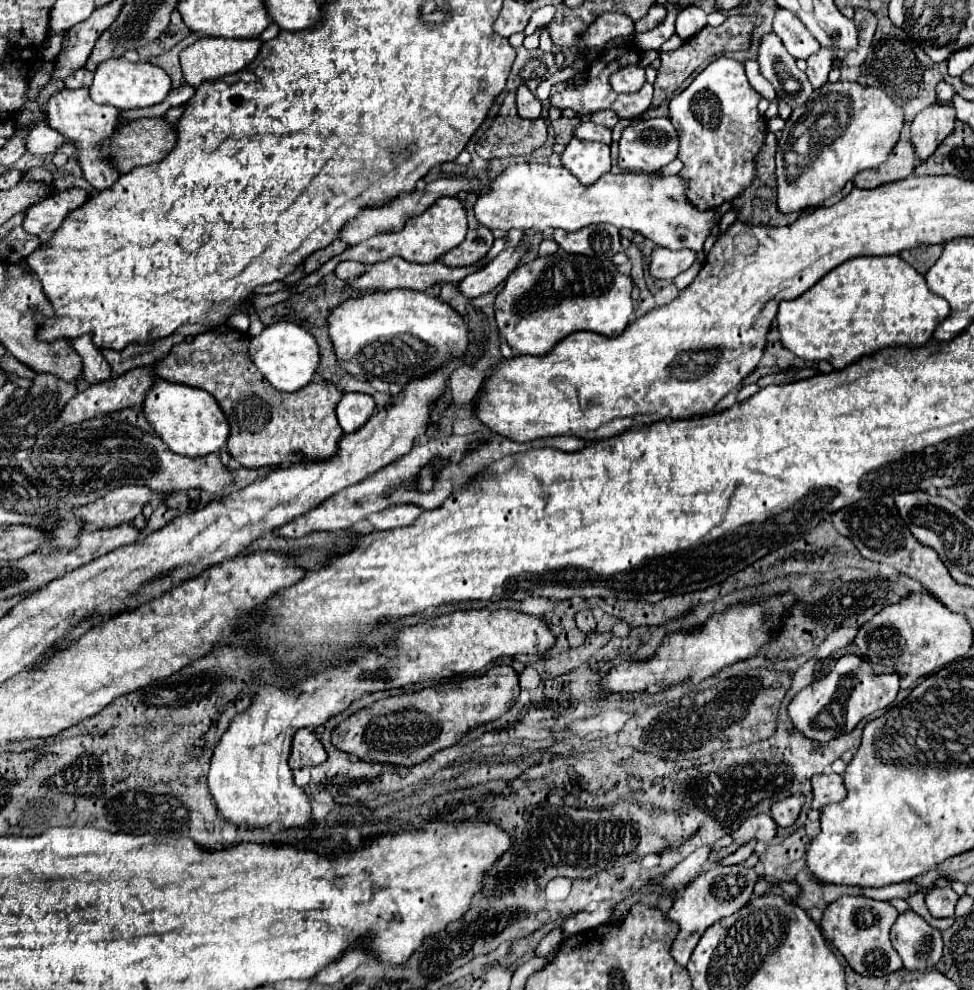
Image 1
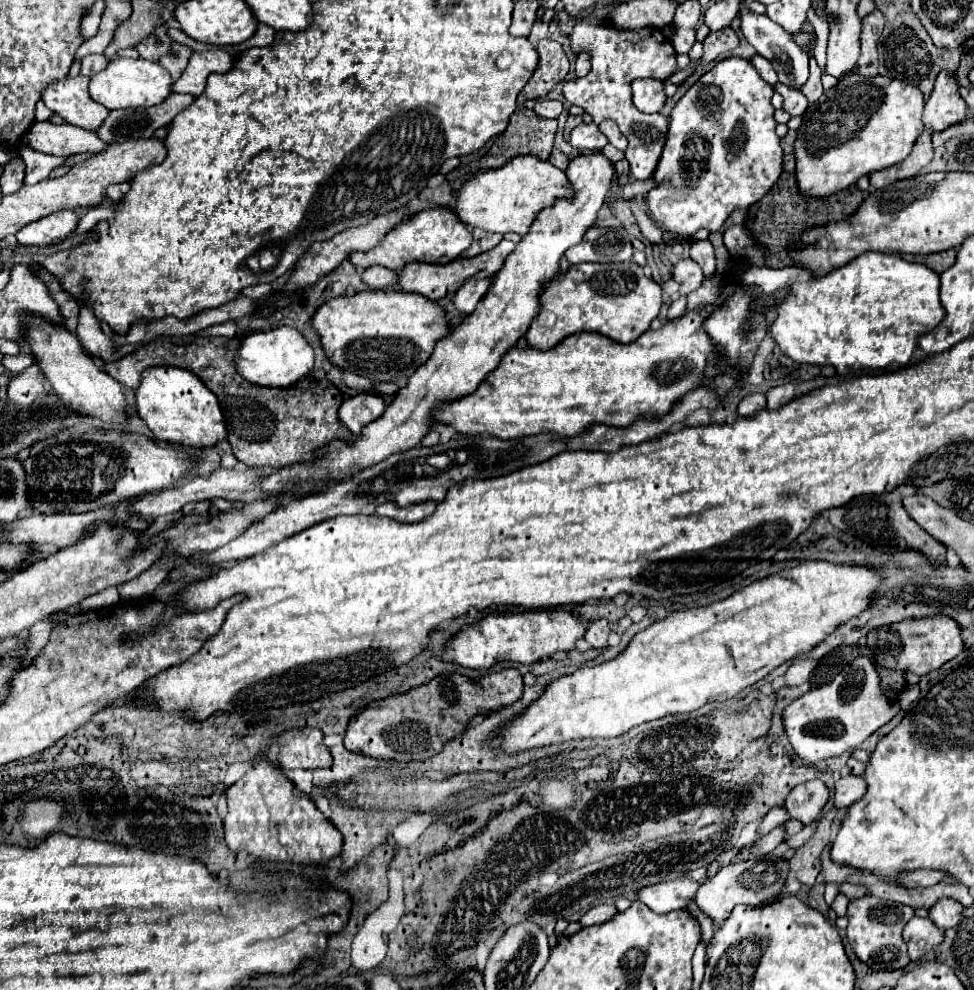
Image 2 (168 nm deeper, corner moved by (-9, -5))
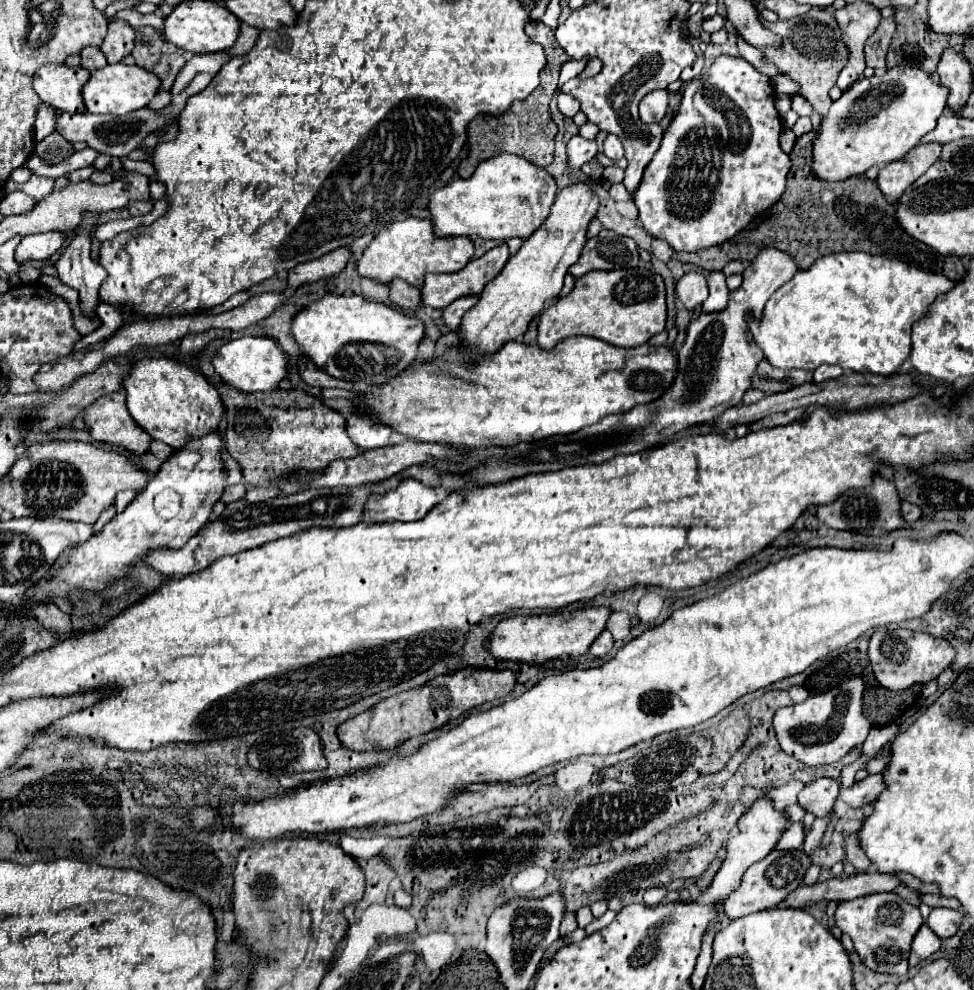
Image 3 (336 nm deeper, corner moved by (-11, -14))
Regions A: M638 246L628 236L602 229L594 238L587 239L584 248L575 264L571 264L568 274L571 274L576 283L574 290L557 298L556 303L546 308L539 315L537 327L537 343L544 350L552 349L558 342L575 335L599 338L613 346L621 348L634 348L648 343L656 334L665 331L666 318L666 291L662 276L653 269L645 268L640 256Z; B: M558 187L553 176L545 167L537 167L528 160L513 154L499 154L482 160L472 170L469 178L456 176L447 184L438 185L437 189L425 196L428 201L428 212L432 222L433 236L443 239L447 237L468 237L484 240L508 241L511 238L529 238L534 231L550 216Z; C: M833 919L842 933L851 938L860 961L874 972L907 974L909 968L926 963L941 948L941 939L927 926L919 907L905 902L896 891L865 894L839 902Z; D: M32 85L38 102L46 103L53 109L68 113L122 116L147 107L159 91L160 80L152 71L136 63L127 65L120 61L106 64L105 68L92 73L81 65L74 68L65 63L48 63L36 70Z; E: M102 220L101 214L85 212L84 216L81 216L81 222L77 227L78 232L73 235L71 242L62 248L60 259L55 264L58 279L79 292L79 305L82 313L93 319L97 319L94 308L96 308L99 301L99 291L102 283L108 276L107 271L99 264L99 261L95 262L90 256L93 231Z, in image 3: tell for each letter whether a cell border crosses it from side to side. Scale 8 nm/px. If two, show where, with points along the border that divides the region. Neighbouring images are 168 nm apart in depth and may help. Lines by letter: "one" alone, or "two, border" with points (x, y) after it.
A: two, border (642, 264), (631, 268), (588, 271), (576, 279)
B: one
C: two, border (924, 923), (919, 927), (911, 941), (908, 954), (909, 967)
D: two, border (91, 73), (80, 89), (80, 98), (86, 111)
E: one

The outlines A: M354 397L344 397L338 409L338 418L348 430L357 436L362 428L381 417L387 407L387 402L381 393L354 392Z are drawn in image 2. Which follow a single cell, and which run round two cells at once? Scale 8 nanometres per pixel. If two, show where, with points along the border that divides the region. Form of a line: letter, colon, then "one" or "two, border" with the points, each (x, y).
A: one

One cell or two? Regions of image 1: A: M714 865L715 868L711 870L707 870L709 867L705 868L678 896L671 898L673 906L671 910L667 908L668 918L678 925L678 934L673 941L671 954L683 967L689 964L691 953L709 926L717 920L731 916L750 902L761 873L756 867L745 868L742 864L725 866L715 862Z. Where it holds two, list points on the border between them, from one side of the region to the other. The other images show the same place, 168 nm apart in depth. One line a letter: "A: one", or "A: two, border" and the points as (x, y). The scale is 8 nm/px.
A: one

